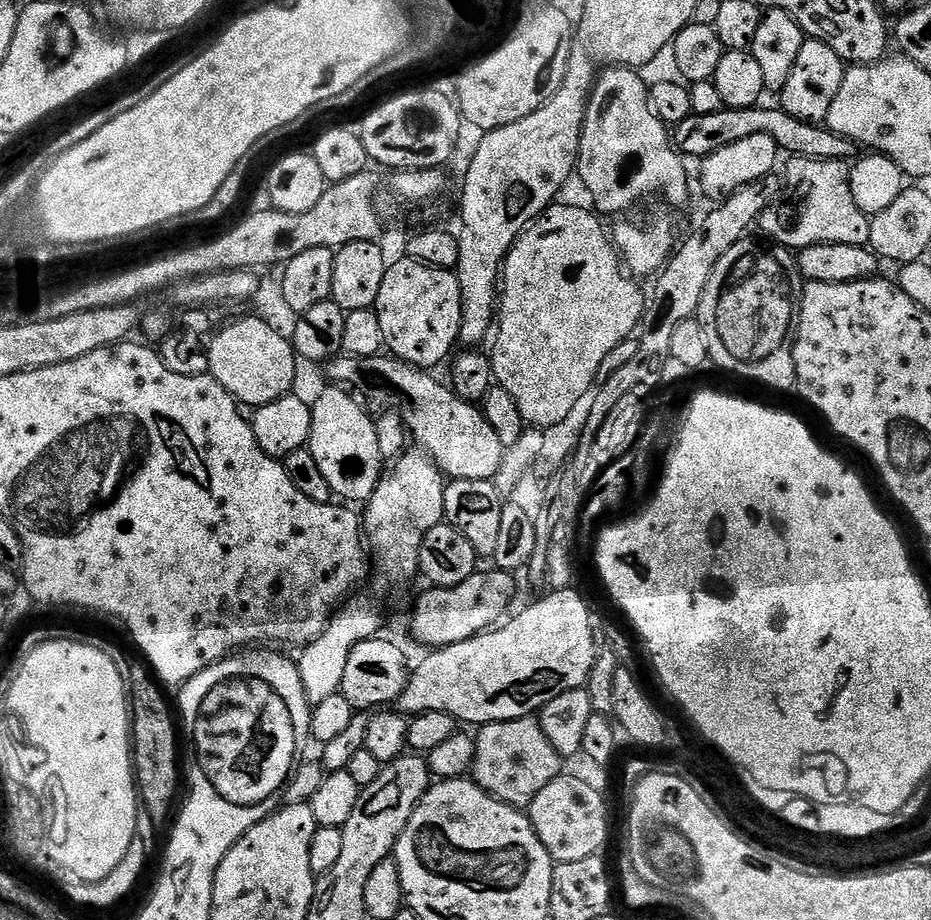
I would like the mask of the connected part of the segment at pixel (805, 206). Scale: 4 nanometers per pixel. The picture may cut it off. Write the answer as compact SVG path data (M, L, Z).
M797 156L787 161L788 169L782 175L780 195L760 216L758 228L765 232L769 241L775 242L789 250L799 250L818 246L819 244L841 244L842 246L865 247L870 238L870 217L858 210L854 203L854 194L850 194L849 165L843 160L811 160Z

